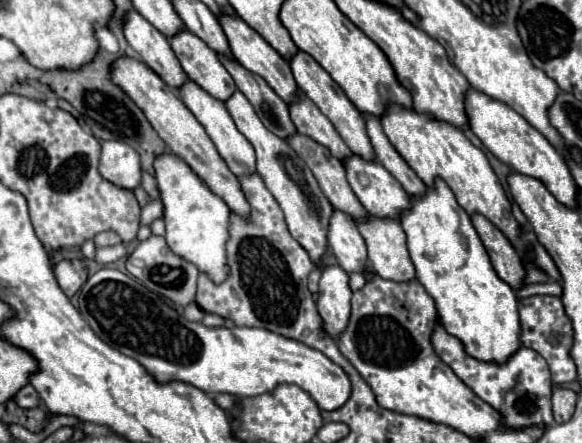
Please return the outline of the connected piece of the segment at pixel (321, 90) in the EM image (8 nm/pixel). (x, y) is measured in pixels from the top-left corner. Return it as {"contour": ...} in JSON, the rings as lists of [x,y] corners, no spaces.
{"contour":[[[297,51],[291,59],[287,59],[287,63],[293,71],[297,87],[303,89],[309,95],[309,99],[313,99],[313,103],[317,103],[321,113],[333,123],[333,127],[337,127],[337,133],[345,139],[349,149],[351,151],[361,151],[361,155],[369,155],[369,159],[375,159],[373,147],[369,147],[369,137],[365,135],[365,121],[361,119],[361,113],[349,101],[349,97],[343,93],[343,89],[331,79],[331,75],[305,51]]]}

